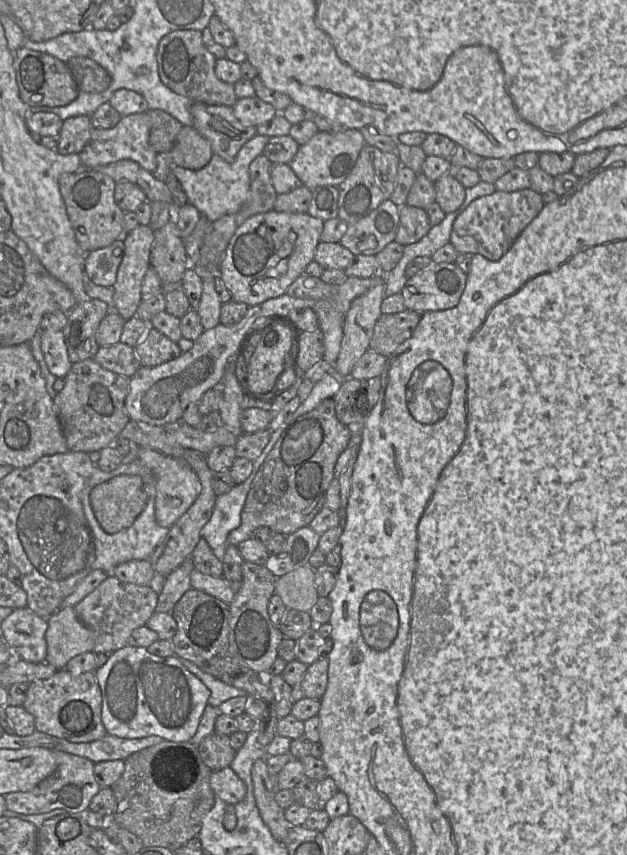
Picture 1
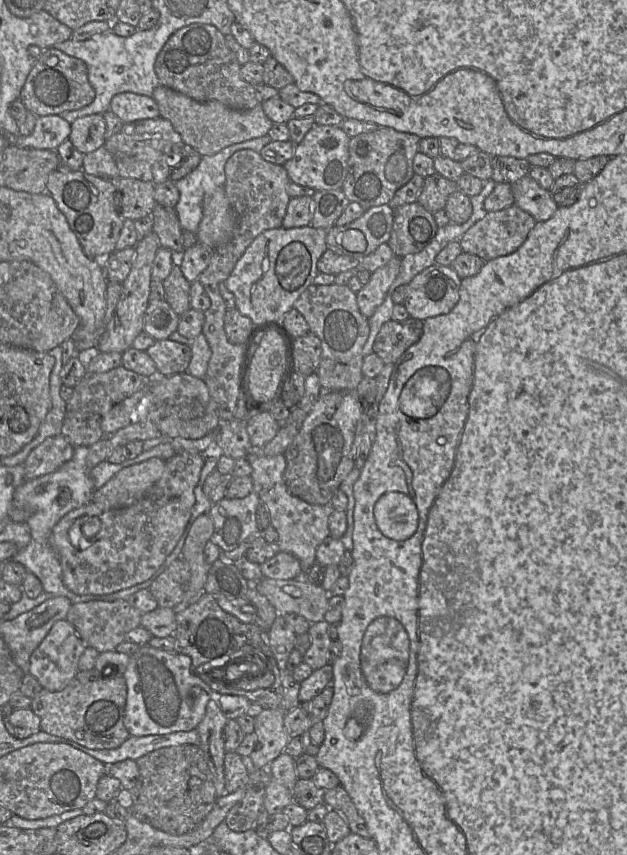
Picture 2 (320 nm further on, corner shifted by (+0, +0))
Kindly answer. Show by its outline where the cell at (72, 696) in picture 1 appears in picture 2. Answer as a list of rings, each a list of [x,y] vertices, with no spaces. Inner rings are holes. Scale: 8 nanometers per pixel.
[[[95,669],[79,671],[61,690],[41,691],[31,699],[30,709],[40,718],[40,730],[101,750],[119,747],[130,737],[124,725],[127,685],[123,676],[105,677]]]

